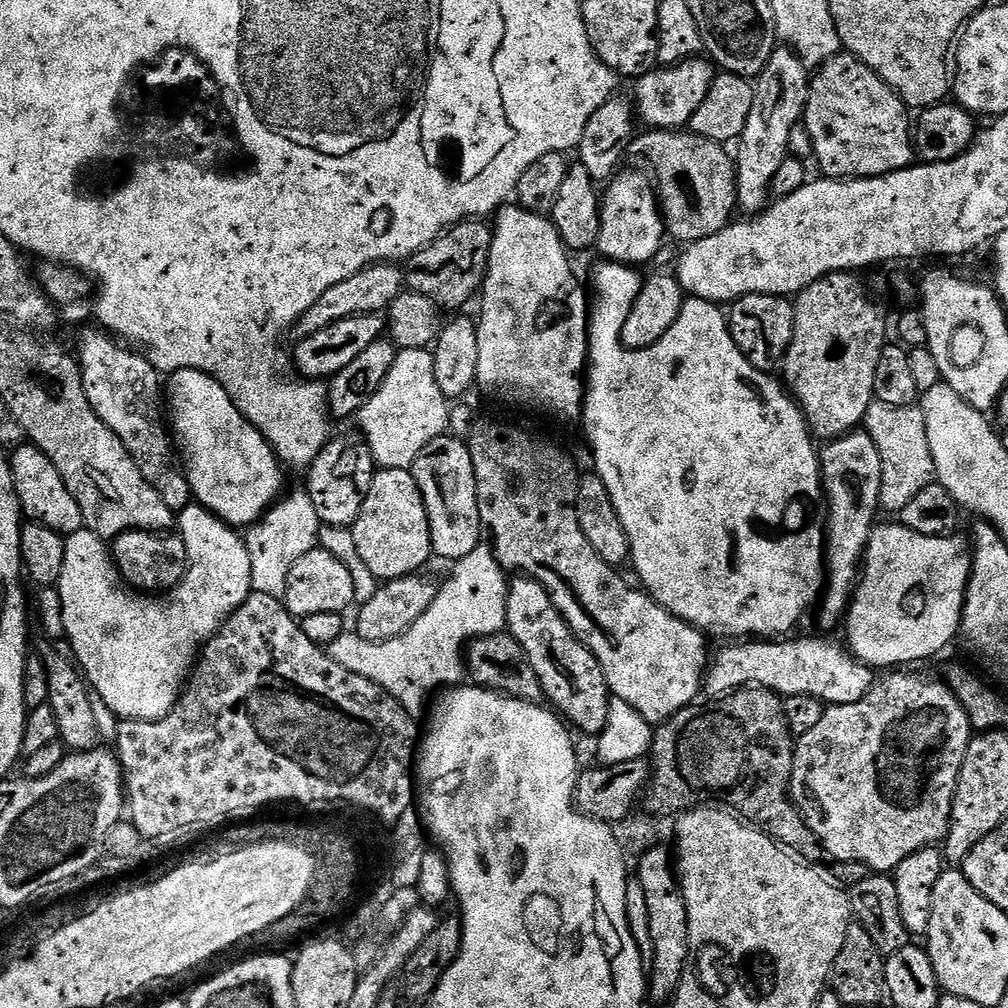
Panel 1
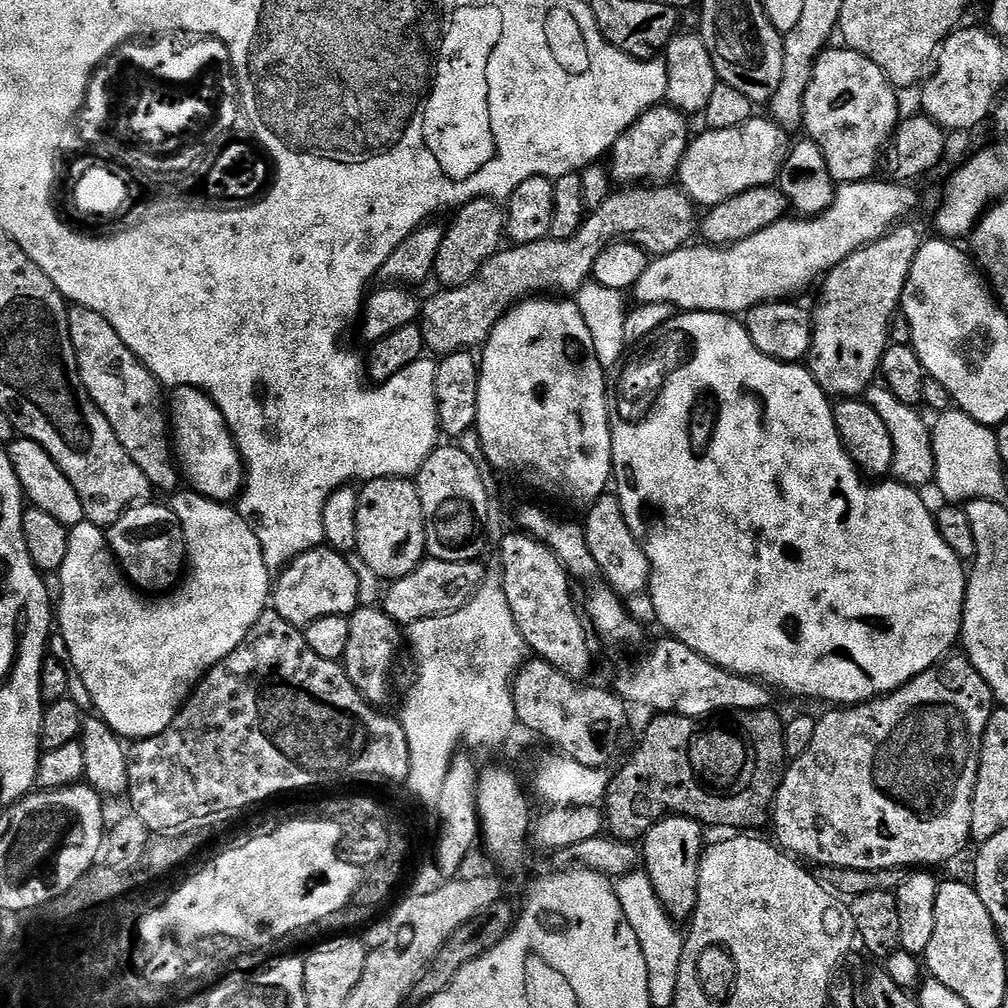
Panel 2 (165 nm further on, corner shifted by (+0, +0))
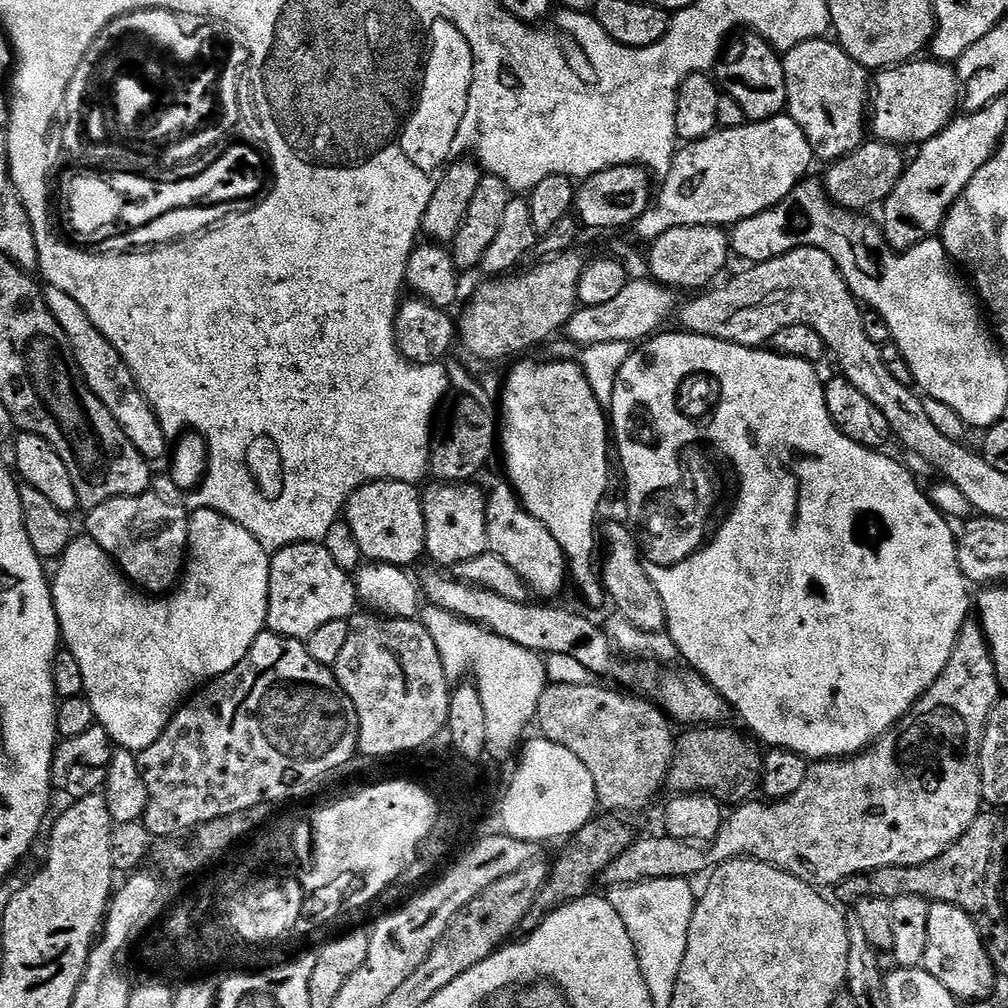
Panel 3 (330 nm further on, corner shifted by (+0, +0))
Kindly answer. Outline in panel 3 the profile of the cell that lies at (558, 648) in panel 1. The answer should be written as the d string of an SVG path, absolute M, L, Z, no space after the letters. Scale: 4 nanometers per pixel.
M501 482L492 489L487 489L486 499L486 534L488 535L488 551L492 552L518 578L522 578L525 584L537 597L548 598L544 596L556 596L564 588L564 579L569 579L568 557L565 556L562 546L558 546L558 541L554 539L554 534L538 522L524 508L520 496L512 489L511 484Z

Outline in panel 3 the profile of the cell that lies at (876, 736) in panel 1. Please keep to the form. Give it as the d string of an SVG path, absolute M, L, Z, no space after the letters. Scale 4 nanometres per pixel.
M970 618L964 623L962 630L958 634L958 642L950 654L950 662L946 662L946 670L942 670L938 682L934 682L934 686L930 686L930 690L926 690L926 694L922 694L922 698L916 702L916 705L882 738L875 740L869 748L864 749L863 752L858 753L856 756L838 760L817 760L809 763L806 782L802 782L802 786L798 786L798 790L784 800L765 802L760 798L752 798L739 806L733 807L732 812L729 811L725 815L724 824L718 830L715 840L711 841L707 846L701 846L696 842L679 840L667 834L644 836L641 840L640 837L633 839L632 844L626 846L626 850L622 850L622 854L618 854L618 858L614 858L614 862L610 862L610 866L606 866L602 873L602 880L605 880L605 885L613 888L623 884L641 884L647 880L661 880L662 878L688 880L693 878L692 876L698 875L699 872L706 871L705 873L707 873L709 870L715 869L717 864L725 864L728 860L743 858L773 864L778 870L789 872L794 878L809 884L811 888L832 890L835 889L836 885L851 876L863 876L866 872L873 872L879 868L889 868L890 866L918 866L922 862L930 862L930 858L938 858L938 854L945 852L955 840L965 836L968 833L969 826L974 822L974 818L980 815L982 811L984 795L982 794L982 778L980 777L980 747L984 737L986 718L1001 695L998 674L994 666L992 651L988 645L988 639L984 633L984 627L980 624L979 619Z

